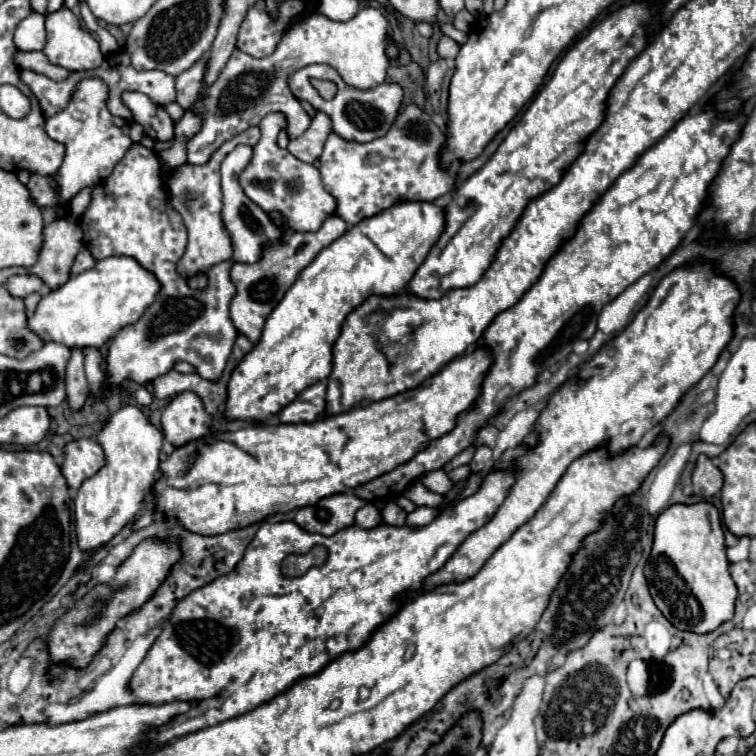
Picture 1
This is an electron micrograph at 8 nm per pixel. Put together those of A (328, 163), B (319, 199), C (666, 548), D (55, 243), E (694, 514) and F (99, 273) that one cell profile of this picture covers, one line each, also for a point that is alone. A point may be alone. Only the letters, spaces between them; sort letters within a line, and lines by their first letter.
A
B
C E
D
F

